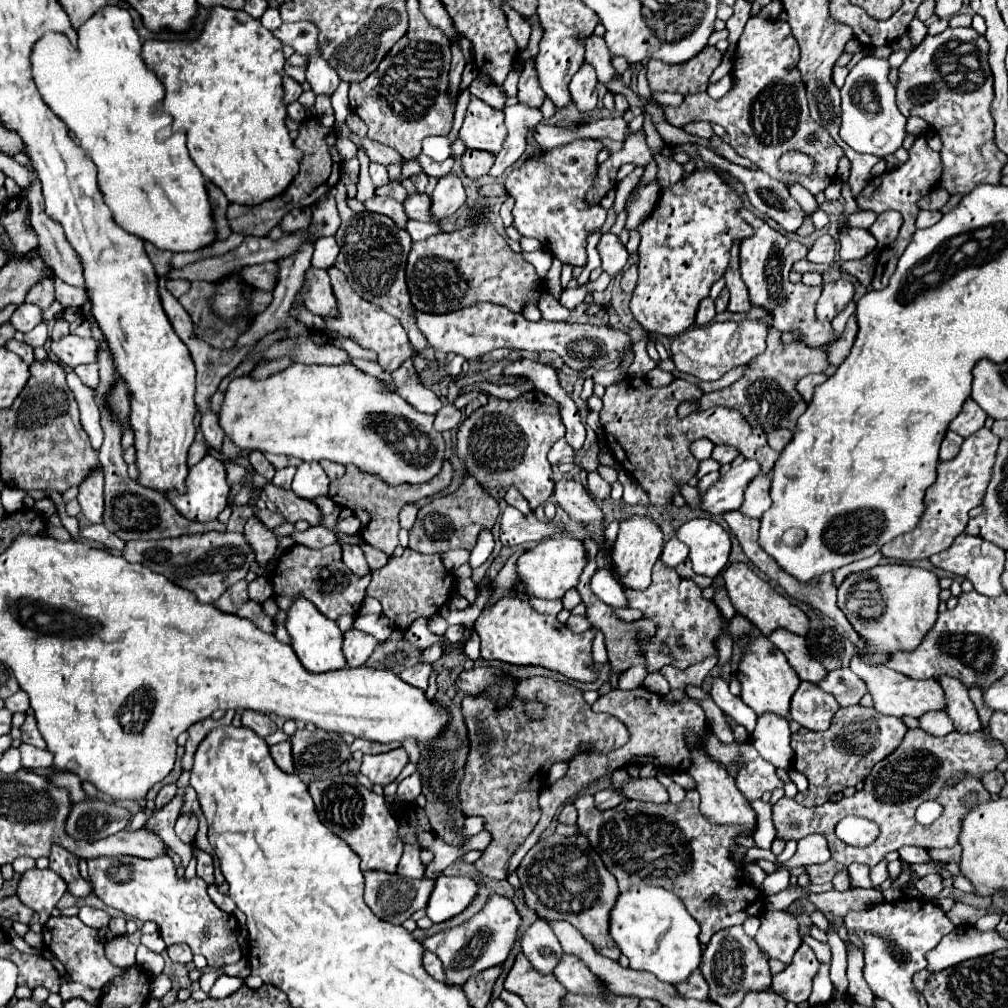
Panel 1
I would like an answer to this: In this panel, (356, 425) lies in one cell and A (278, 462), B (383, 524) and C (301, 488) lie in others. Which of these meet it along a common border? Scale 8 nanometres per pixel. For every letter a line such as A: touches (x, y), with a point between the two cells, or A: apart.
A: touches (284, 455)
B: touches (396, 485)
C: touches (311, 461)

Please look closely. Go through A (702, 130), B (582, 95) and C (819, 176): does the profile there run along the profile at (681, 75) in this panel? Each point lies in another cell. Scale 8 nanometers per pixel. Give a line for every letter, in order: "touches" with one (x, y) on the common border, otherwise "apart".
A: apart
B: apart
C: touches (694, 93)

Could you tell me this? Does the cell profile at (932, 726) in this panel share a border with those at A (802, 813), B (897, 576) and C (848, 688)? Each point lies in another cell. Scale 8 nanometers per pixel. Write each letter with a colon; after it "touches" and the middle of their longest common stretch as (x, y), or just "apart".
A: touches (933, 734)
B: apart
C: apart

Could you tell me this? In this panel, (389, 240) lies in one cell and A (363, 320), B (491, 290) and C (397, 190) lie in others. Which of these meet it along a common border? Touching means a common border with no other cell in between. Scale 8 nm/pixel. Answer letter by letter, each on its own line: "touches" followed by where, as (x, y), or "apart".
A: touches (375, 305)
B: touches (406, 281)
C: apart

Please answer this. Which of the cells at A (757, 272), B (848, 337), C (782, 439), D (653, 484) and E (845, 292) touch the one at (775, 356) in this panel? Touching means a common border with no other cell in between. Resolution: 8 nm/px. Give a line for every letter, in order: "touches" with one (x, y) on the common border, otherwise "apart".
A: touches (809, 346)
B: touches (826, 356)
C: touches (780, 427)
D: touches (716, 406)
E: apart

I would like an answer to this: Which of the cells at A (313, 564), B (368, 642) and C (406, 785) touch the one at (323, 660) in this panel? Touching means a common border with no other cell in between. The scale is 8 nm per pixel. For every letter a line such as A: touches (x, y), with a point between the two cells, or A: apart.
A: touches (313, 605)
B: touches (343, 650)
C: apart

